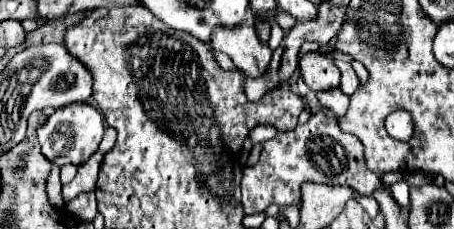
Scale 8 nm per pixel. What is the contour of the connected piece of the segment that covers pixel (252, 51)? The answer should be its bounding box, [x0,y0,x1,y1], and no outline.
[210,22,272,78]

